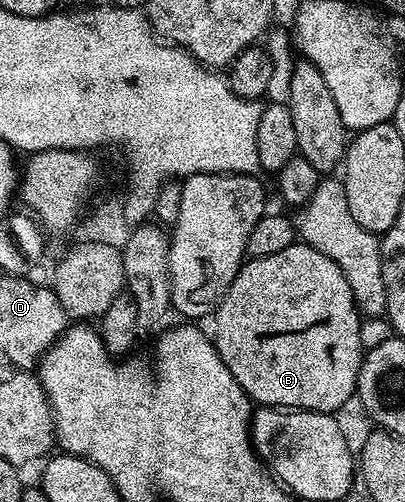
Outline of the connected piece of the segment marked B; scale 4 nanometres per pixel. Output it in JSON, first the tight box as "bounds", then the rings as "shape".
{"bounds":[215,243,363,414],"shape":[[[295,243],[275,255],[246,260],[242,264],[241,270],[235,275],[231,287],[225,293],[225,298],[217,306],[215,310],[216,317],[217,337],[215,333],[215,344],[217,353],[221,357],[221,362],[231,371],[231,375],[235,375],[239,387],[243,387],[243,391],[248,395],[250,402],[261,407],[280,407],[290,411],[336,414],[337,409],[343,408],[349,400],[351,402],[354,400],[357,392],[357,376],[361,370],[363,356],[363,348],[361,349],[361,324],[363,324],[363,318],[357,312],[357,305],[353,301],[353,292],[343,275],[343,271],[335,262],[327,259],[327,255],[315,251],[307,244]]]}

